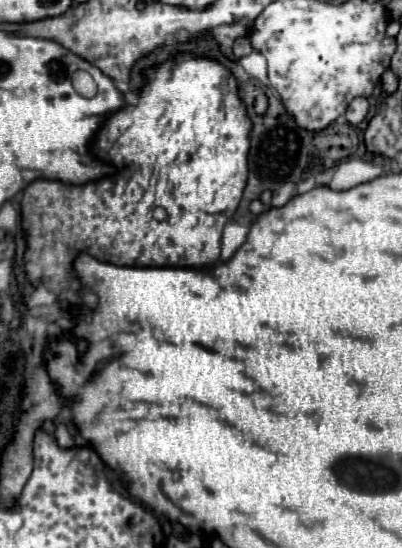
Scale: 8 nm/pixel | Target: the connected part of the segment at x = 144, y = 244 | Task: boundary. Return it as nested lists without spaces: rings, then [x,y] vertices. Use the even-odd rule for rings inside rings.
[[[178,55],[176,59],[168,59],[166,63],[154,67],[148,71],[148,83],[144,87],[144,91],[140,93],[140,101],[138,105],[126,105],[124,109],[108,115],[108,119],[104,121],[100,133],[94,139],[92,145],[92,153],[100,155],[104,161],[110,161],[116,167],[114,175],[102,177],[98,181],[90,181],[84,185],[44,185],[44,181],[32,181],[22,195],[22,229],[24,229],[24,239],[26,239],[26,253],[24,253],[24,267],[26,267],[26,279],[30,281],[32,287],[40,287],[44,285],[48,291],[60,295],[62,291],[66,291],[74,279],[74,257],[80,255],[82,251],[92,255],[98,261],[106,261],[112,265],[126,265],[126,267],[190,267],[190,269],[202,269],[208,265],[214,265],[220,257],[220,243],[222,243],[222,231],[224,225],[232,219],[240,199],[242,199],[242,191],[246,185],[246,175],[248,175],[248,131],[250,131],[250,121],[246,117],[246,109],[242,99],[238,97],[238,83],[236,79],[230,75],[230,71],[226,67],[222,67],[218,61],[212,59],[198,59],[192,55]],[[156,207],[164,207],[168,211],[168,219],[166,221],[154,221],[152,211]]]

